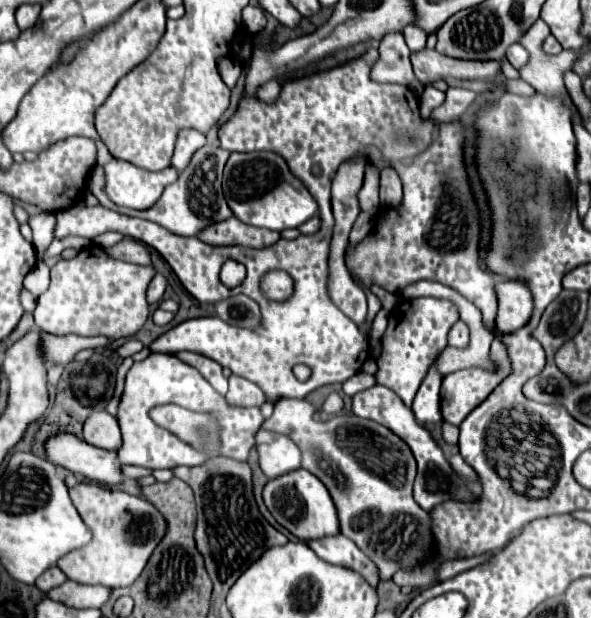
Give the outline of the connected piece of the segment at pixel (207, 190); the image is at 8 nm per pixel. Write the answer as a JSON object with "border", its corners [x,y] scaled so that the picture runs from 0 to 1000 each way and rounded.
{"border":[[[359,233],[342,236],[338,246],[332,246],[325,252],[318,272],[301,282],[298,298],[284,298],[284,304],[277,304],[277,314],[271,317],[271,324],[244,343],[203,337],[200,330],[190,330],[190,324],[183,324],[183,317],[176,317],[176,272],[173,269],[162,269],[156,275],[149,304],[169,324],[169,330],[186,337],[186,340],[196,340],[196,343],[213,346],[213,350],[234,350],[244,356],[257,356],[301,382],[332,382],[352,362],[362,362],[362,359],[372,359],[372,356],[382,356],[393,350],[393,340],[386,337],[379,314],[376,314],[376,272],[379,272],[386,252],[389,252],[389,246],[376,243],[372,236],[359,236]]]}

